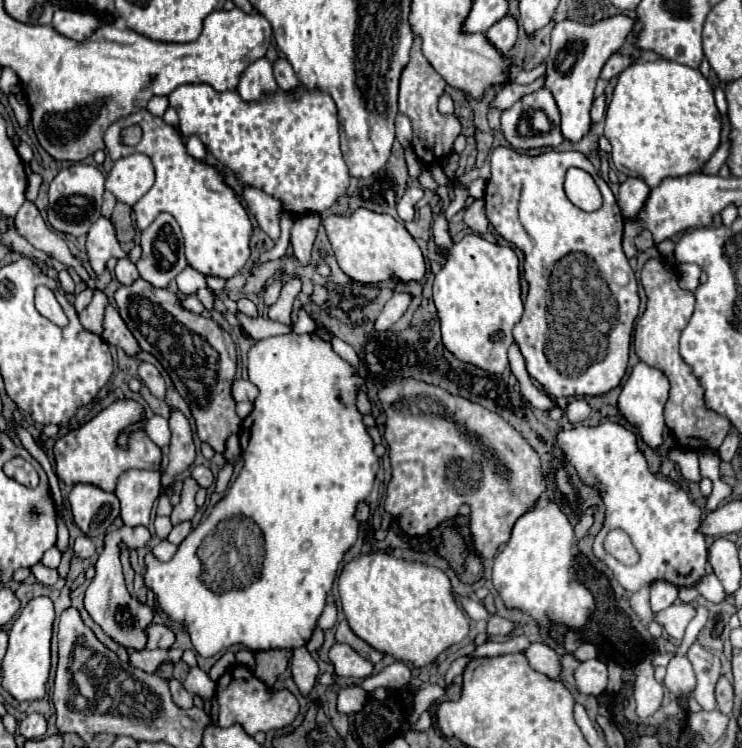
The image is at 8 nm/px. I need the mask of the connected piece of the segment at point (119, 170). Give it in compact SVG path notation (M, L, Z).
M130 154L110 170L106 178L106 190L116 196L118 202L136 204L154 184L154 166L148 156Z

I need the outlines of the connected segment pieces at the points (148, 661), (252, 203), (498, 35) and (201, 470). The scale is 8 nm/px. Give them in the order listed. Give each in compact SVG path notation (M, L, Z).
M128 648L128 660L134 668L140 668L144 672L156 672L160 668L162 662L170 660L170 662L178 662L183 655L182 649L170 650L134 650L134 648Z
M242 186L242 198L248 204L248 210L256 216L258 226L272 238L278 240L280 228L278 228L278 200L272 196L266 196L266 192L254 188L254 186Z
M504 16L498 24L494 24L486 34L486 40L500 52L500 54L508 54L508 50L514 46L516 36L518 36L518 24L514 18Z
M194 466L190 476L192 476L202 488L208 488L208 486L214 482L214 476L212 476L212 472L210 472L206 466Z

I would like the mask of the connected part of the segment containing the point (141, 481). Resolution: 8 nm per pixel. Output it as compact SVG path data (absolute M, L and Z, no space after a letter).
M130 470L118 478L116 496L120 500L120 516L126 526L148 526L150 510L158 498L160 472Z

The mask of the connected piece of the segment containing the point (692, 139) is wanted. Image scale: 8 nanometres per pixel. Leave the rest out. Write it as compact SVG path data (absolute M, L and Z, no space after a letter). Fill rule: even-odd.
M652 60L630 64L620 76L612 94L612 102L606 108L604 136L612 144L612 162L618 172L626 176L642 178L650 188L656 188L664 178L678 178L684 174L700 172L704 162L718 150L722 132L722 116L714 104L714 90L710 82L690 66L670 62L670 60Z

